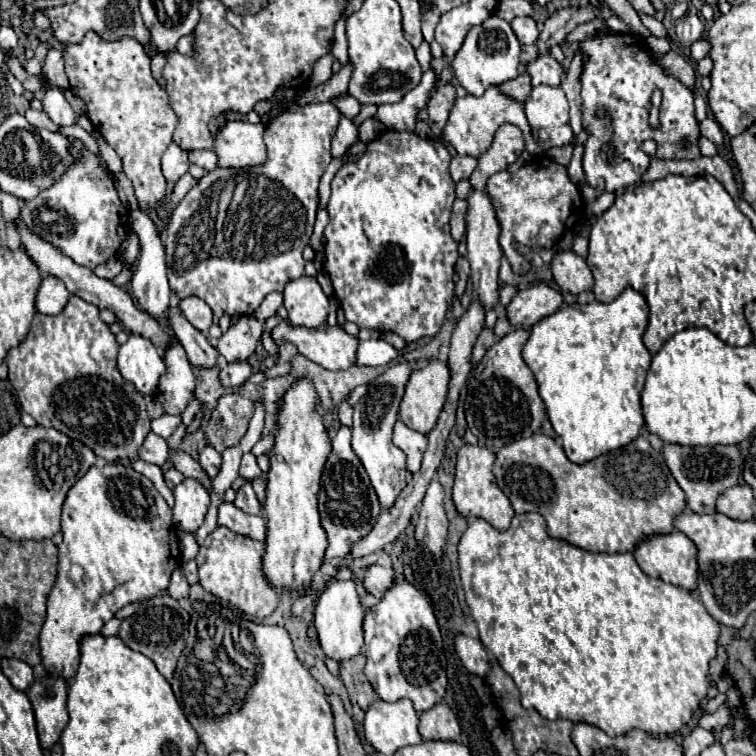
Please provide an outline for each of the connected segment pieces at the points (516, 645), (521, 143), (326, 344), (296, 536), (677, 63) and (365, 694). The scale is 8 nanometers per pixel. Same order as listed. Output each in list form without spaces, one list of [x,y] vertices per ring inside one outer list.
[[[529,512],[529,514],[517,514],[511,520],[511,526],[507,530],[493,528],[487,520],[475,518],[469,522],[467,530],[463,532],[459,546],[459,572],[461,572],[461,586],[465,592],[467,606],[471,610],[471,616],[477,624],[479,636],[483,646],[499,660],[501,668],[513,678],[513,682],[521,690],[521,702],[523,706],[533,706],[541,716],[547,720],[557,718],[569,718],[573,722],[587,722],[597,728],[601,728],[609,736],[621,736],[629,732],[631,728],[641,728],[655,736],[667,736],[677,732],[681,726],[685,726],[693,712],[699,708],[701,700],[705,700],[709,682],[707,682],[707,668],[709,660],[717,652],[717,638],[719,638],[719,622],[711,618],[711,614],[705,610],[705,606],[683,588],[677,588],[673,584],[665,584],[663,580],[647,576],[635,556],[631,552],[625,554],[595,554],[587,552],[583,548],[577,548],[565,540],[551,538],[547,534],[547,524],[541,514]]]
[[[503,124],[493,138],[491,148],[479,156],[479,166],[475,168],[473,176],[469,178],[473,190],[485,190],[485,184],[489,176],[507,170],[515,158],[525,150],[525,140],[523,134],[517,126],[513,124]]]
[[[279,320],[269,334],[275,344],[283,344],[283,340],[287,340],[295,344],[305,358],[327,370],[345,370],[355,364],[359,340],[349,336],[341,326],[323,324],[321,328],[301,328],[291,326],[287,320]]]
[[[303,378],[293,384],[283,398],[283,408],[279,414],[279,428],[275,436],[275,446],[269,452],[271,470],[267,474],[267,500],[263,504],[267,518],[267,538],[265,538],[265,554],[263,554],[263,576],[273,588],[287,588],[289,592],[301,592],[309,588],[315,572],[323,564],[323,556],[327,550],[327,534],[321,526],[319,510],[317,510],[317,492],[321,488],[321,470],[331,452],[329,434],[323,426],[323,416],[317,412],[317,394],[311,380]]]
[[[667,52],[661,56],[653,56],[657,60],[657,64],[663,68],[663,72],[667,76],[677,78],[681,84],[685,84],[689,90],[695,90],[695,70],[693,66],[677,52]]]
[[[357,654],[355,658],[343,660],[339,664],[339,676],[341,676],[343,684],[347,686],[349,698],[353,704],[359,704],[361,710],[367,710],[377,700],[373,686],[369,684],[369,680],[363,674],[365,660],[367,660],[365,654]]]

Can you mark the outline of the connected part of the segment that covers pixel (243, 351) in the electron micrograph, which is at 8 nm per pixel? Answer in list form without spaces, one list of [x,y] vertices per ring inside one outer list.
[[[241,318],[235,326],[231,326],[219,340],[217,350],[227,362],[241,362],[247,360],[253,352],[263,334],[261,322],[255,318]]]

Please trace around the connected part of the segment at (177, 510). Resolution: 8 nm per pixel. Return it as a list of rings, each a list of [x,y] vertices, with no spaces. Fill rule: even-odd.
[[[185,478],[179,486],[173,488],[175,504],[173,504],[173,524],[181,532],[195,534],[209,508],[209,492],[193,478]]]

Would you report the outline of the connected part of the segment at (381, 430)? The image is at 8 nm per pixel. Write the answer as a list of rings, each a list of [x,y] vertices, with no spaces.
[[[407,362],[391,366],[385,374],[381,374],[373,382],[369,382],[367,394],[357,402],[355,414],[353,414],[353,440],[351,440],[353,452],[359,456],[361,464],[365,466],[371,486],[377,492],[379,504],[387,512],[393,508],[399,492],[407,486],[405,452],[401,448],[397,448],[391,438],[393,438],[393,424],[397,420],[399,402],[403,398],[403,388],[405,388],[411,372],[413,372],[413,366]]]

